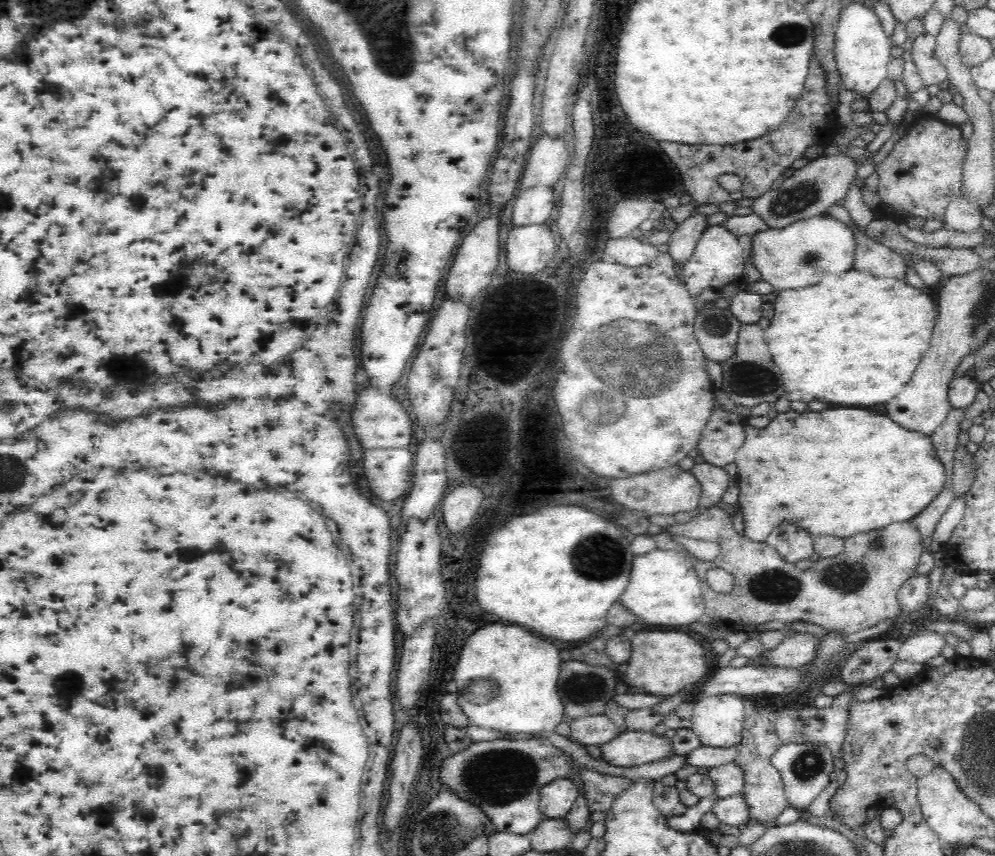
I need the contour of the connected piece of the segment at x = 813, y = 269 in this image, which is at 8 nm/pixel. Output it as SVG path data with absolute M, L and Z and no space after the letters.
M820 214L753 235L751 257L761 272L762 280L781 291L796 290L816 286L826 275L852 269L855 246L853 228L838 219Z

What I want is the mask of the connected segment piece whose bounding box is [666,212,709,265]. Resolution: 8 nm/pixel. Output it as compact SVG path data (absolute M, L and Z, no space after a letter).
M704 212L690 213L683 222L671 224L671 235L666 242L669 245L671 257L680 263L692 254L696 240L702 236L704 229L709 225L708 214Z

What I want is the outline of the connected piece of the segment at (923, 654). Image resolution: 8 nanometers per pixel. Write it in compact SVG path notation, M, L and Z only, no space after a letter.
M939 633L911 634L904 639L904 644L900 648L896 661L898 662L918 662L930 658L941 652L944 646L943 636Z

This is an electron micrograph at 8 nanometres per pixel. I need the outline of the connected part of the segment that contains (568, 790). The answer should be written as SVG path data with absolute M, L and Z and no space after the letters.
M557 780L539 792L539 809L544 819L565 820L578 798L578 787L574 783Z

